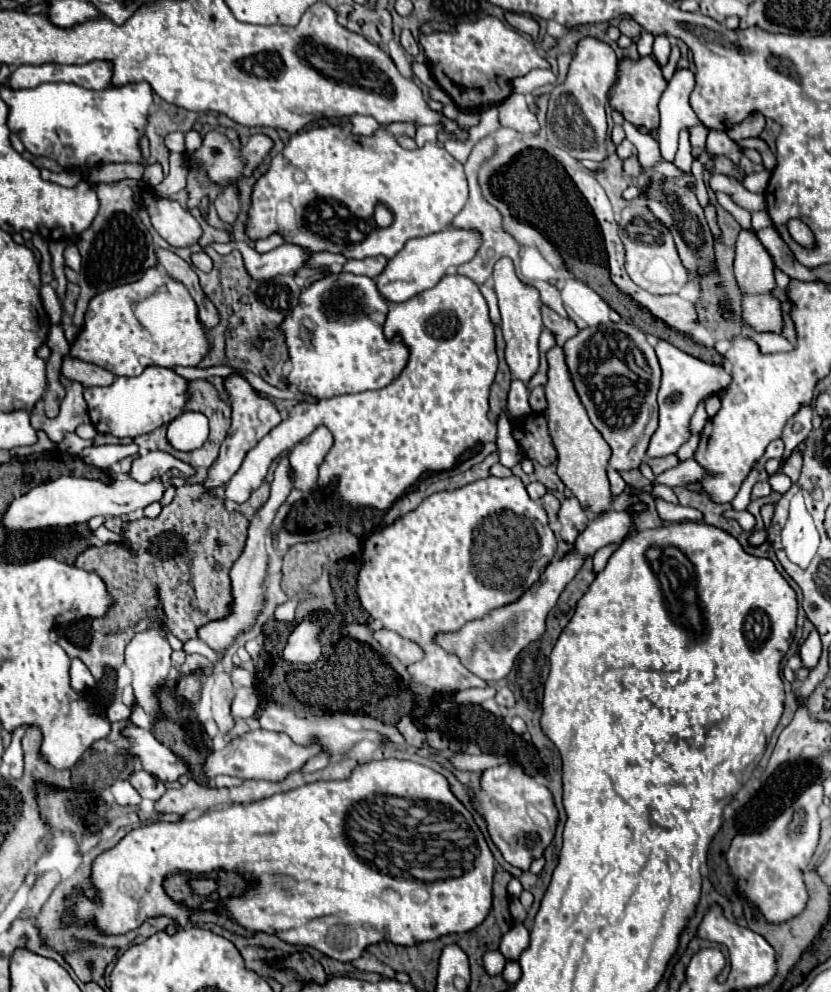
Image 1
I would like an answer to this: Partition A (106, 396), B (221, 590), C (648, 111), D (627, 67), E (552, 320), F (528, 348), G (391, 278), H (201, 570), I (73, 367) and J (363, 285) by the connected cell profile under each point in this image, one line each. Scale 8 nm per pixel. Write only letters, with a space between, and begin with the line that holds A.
A
B H
C D
E
F
G
I
J

